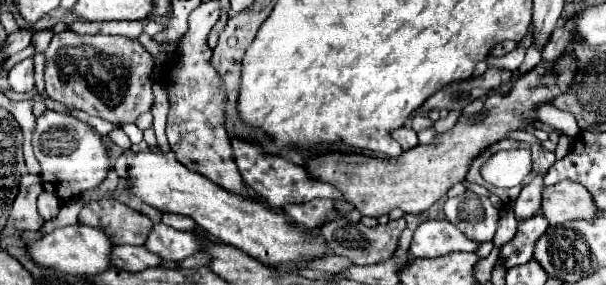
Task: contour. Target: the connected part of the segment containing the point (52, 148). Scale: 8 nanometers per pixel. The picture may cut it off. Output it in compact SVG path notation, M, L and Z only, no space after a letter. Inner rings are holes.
M47 109L41 117L37 117L31 145L37 161L41 163L41 179L45 191L51 191L53 183L53 189L61 201L75 199L83 191L95 189L113 169L109 161L109 147L103 143L101 133L97 133L89 123L67 113Z

